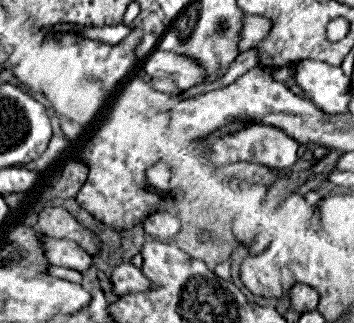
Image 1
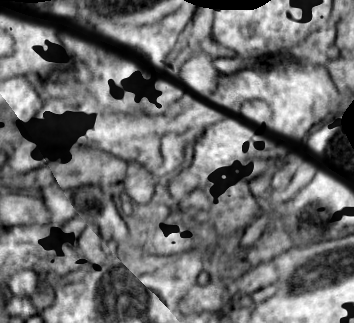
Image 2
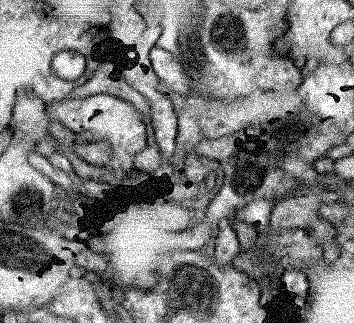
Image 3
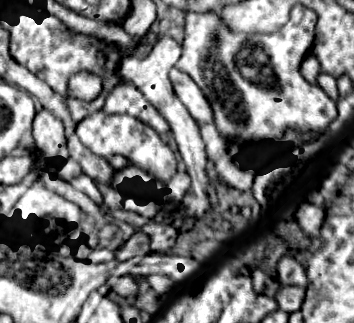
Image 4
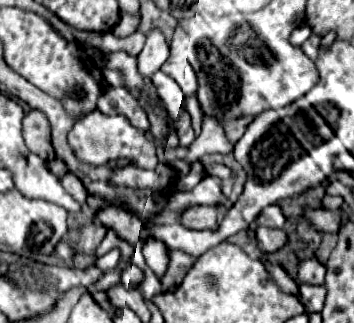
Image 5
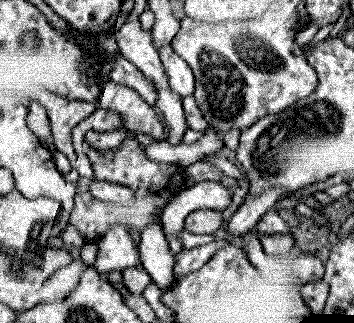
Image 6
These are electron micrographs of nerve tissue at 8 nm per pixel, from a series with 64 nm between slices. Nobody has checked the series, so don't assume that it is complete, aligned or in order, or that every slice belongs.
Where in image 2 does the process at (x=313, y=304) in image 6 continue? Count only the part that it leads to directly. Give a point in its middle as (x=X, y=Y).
(x=21, y=307)

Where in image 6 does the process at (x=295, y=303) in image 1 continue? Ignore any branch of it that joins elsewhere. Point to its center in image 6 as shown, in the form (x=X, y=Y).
(x=308, y=267)

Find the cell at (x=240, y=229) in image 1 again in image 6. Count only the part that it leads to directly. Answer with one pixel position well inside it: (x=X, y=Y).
(x=280, y=246)

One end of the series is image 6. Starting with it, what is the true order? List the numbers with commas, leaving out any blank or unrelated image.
6, 5, 4, 3, 2, 1

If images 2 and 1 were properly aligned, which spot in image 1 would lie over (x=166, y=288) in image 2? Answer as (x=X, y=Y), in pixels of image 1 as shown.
(x=179, y=273)

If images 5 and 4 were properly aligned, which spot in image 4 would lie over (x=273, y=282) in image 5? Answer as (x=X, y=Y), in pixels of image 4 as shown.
(x=246, y=272)

